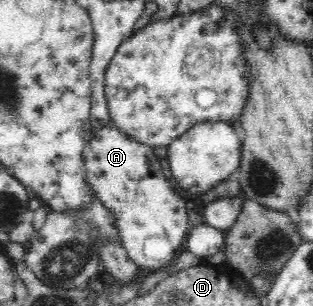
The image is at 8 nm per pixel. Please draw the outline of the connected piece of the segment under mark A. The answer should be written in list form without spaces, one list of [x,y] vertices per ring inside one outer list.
[[[114,123],[93,129],[90,140],[83,150],[84,170],[91,192],[108,211],[114,215],[119,240],[128,257],[138,267],[151,272],[167,268],[181,254],[188,235],[188,212],[185,198],[180,190],[168,183],[168,177],[161,167],[161,160],[154,154],[154,147],[139,143],[128,134],[120,131]]]

